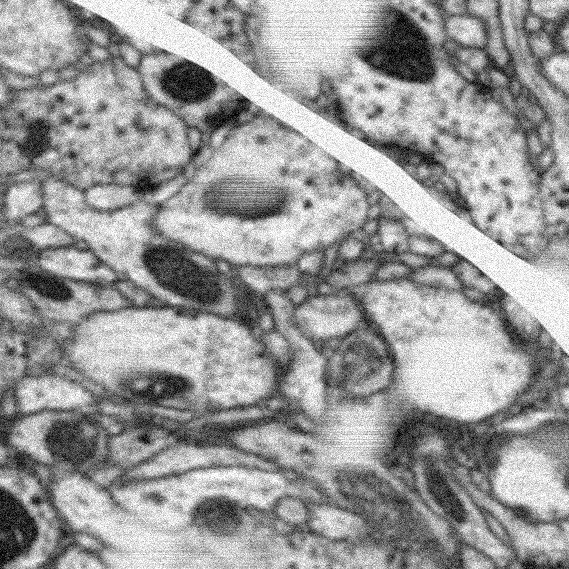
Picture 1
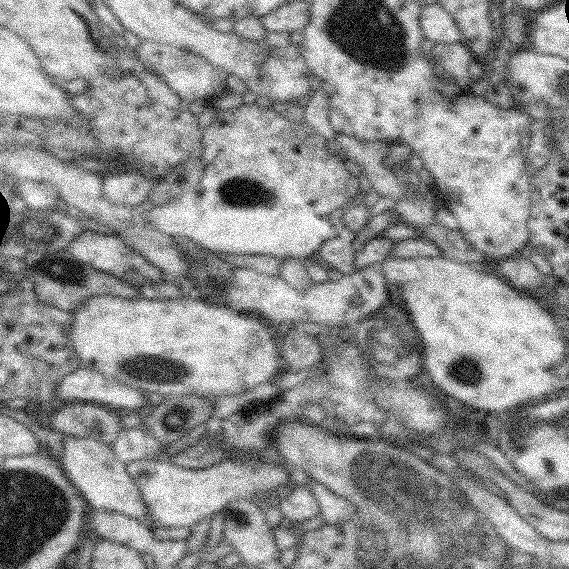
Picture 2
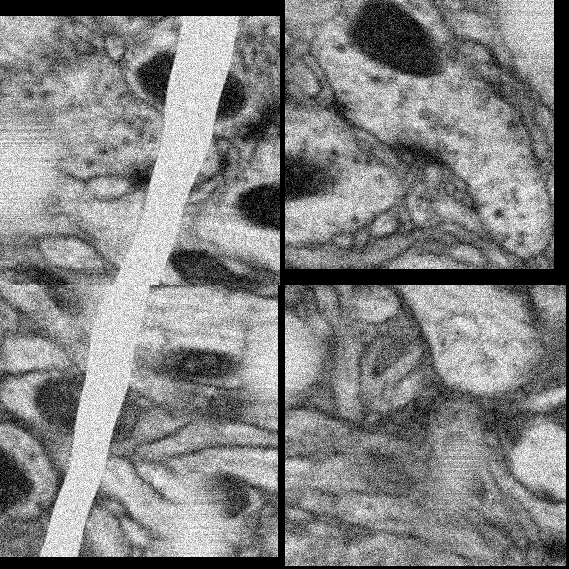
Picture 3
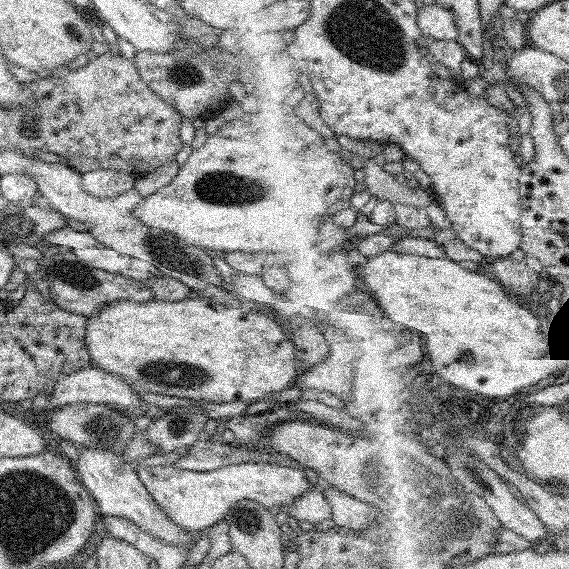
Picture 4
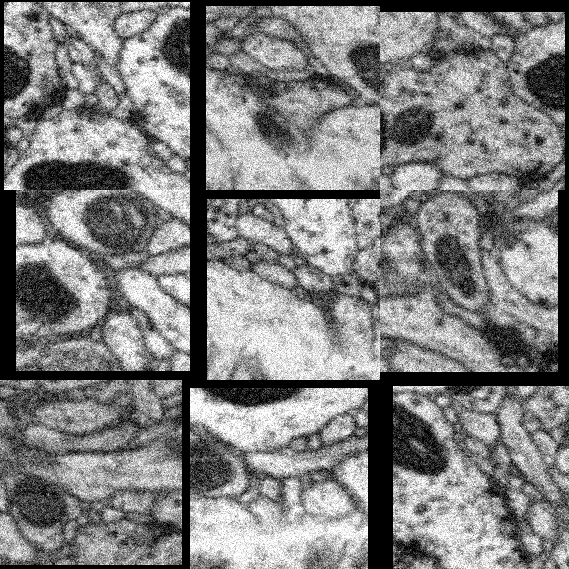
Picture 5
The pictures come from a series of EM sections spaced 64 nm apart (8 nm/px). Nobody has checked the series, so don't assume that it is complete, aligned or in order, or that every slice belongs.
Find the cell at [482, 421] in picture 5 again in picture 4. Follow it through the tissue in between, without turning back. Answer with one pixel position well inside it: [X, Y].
[433, 22]

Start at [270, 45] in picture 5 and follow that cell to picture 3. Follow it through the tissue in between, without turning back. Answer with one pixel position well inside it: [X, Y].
[65, 252]

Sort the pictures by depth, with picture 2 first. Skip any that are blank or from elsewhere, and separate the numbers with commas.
2, 4, 1, 3, 5

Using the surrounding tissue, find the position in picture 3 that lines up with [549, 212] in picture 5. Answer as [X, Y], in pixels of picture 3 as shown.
[554, 409]

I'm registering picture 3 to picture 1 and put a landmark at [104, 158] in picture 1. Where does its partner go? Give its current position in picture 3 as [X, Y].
[98, 150]

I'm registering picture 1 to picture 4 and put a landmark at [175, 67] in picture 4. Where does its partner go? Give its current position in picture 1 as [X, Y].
[181, 74]

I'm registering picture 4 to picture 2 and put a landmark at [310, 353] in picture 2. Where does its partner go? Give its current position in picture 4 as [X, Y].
[319, 355]

